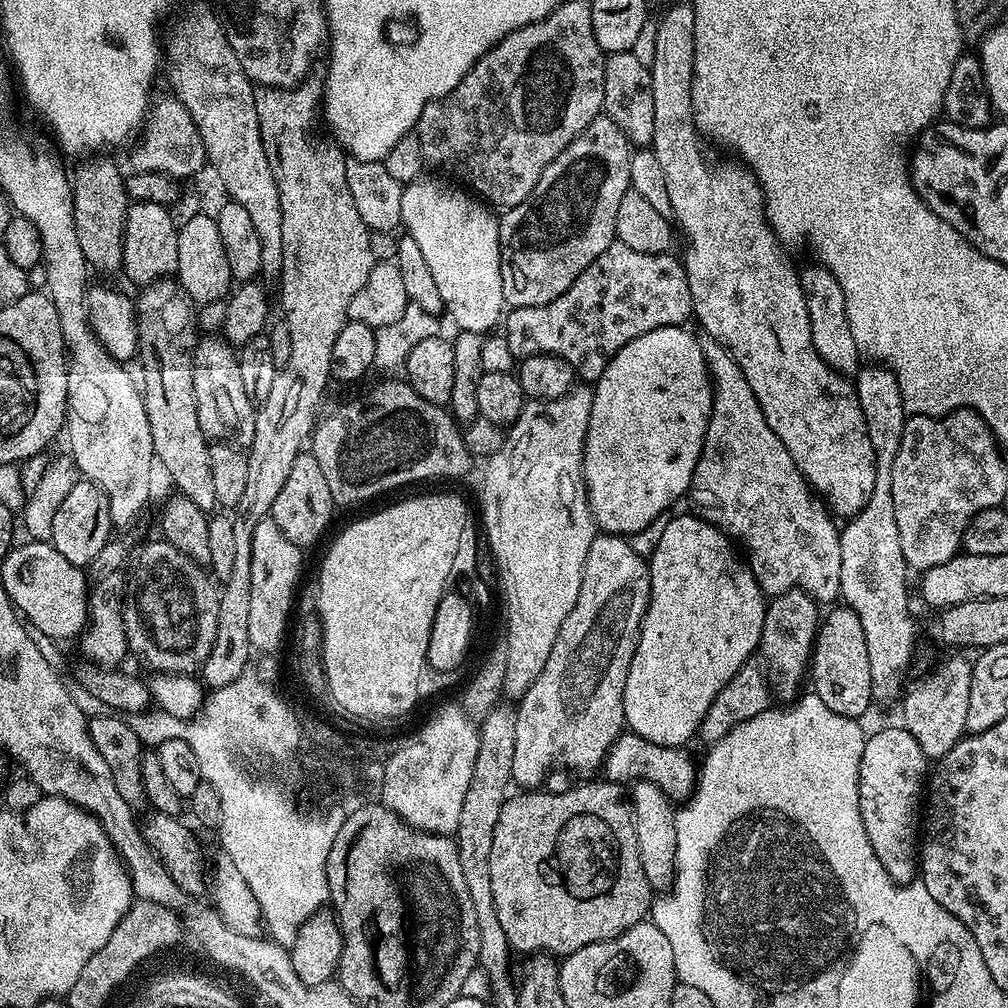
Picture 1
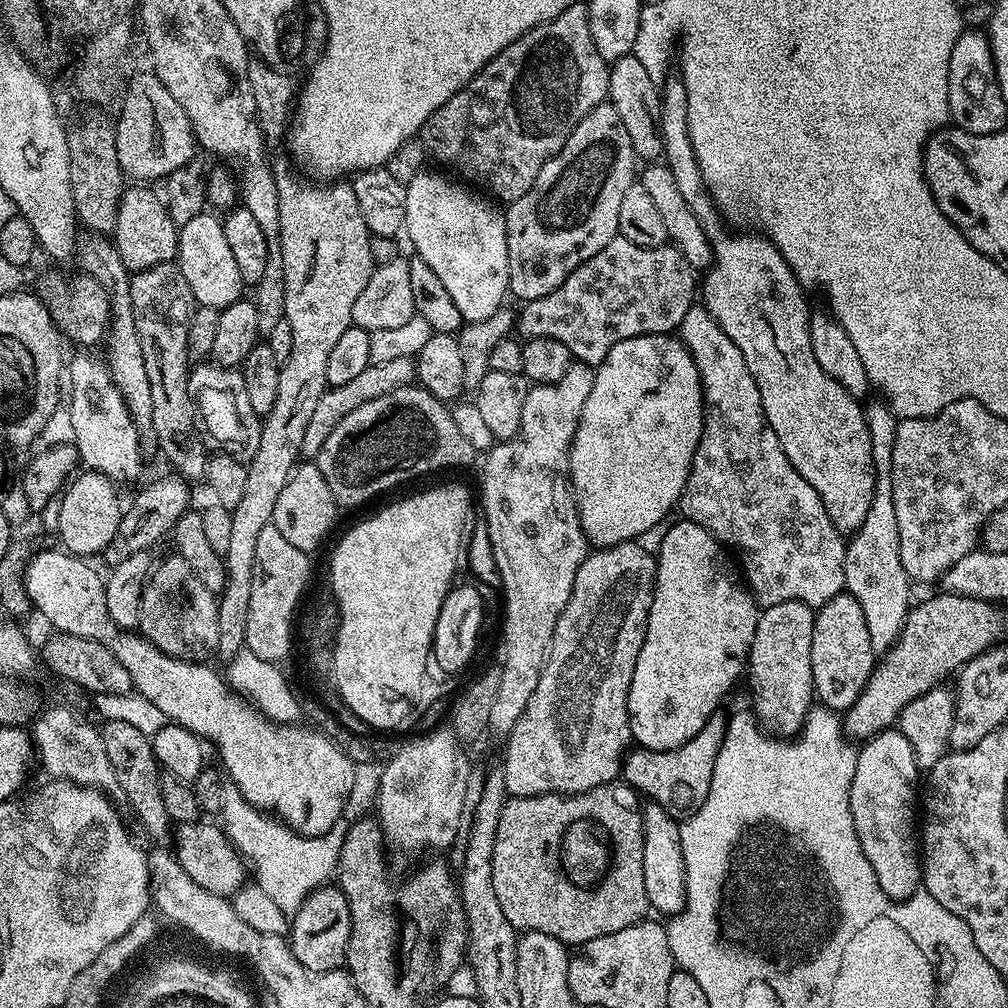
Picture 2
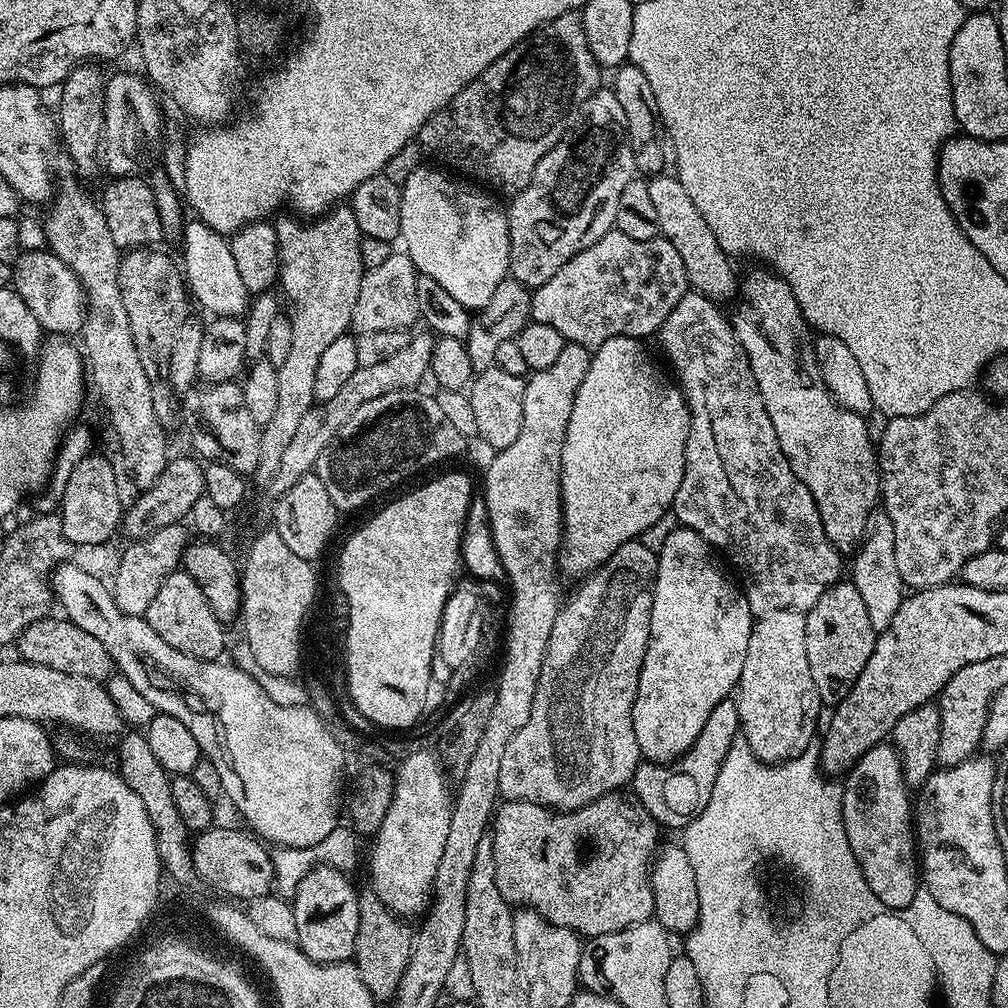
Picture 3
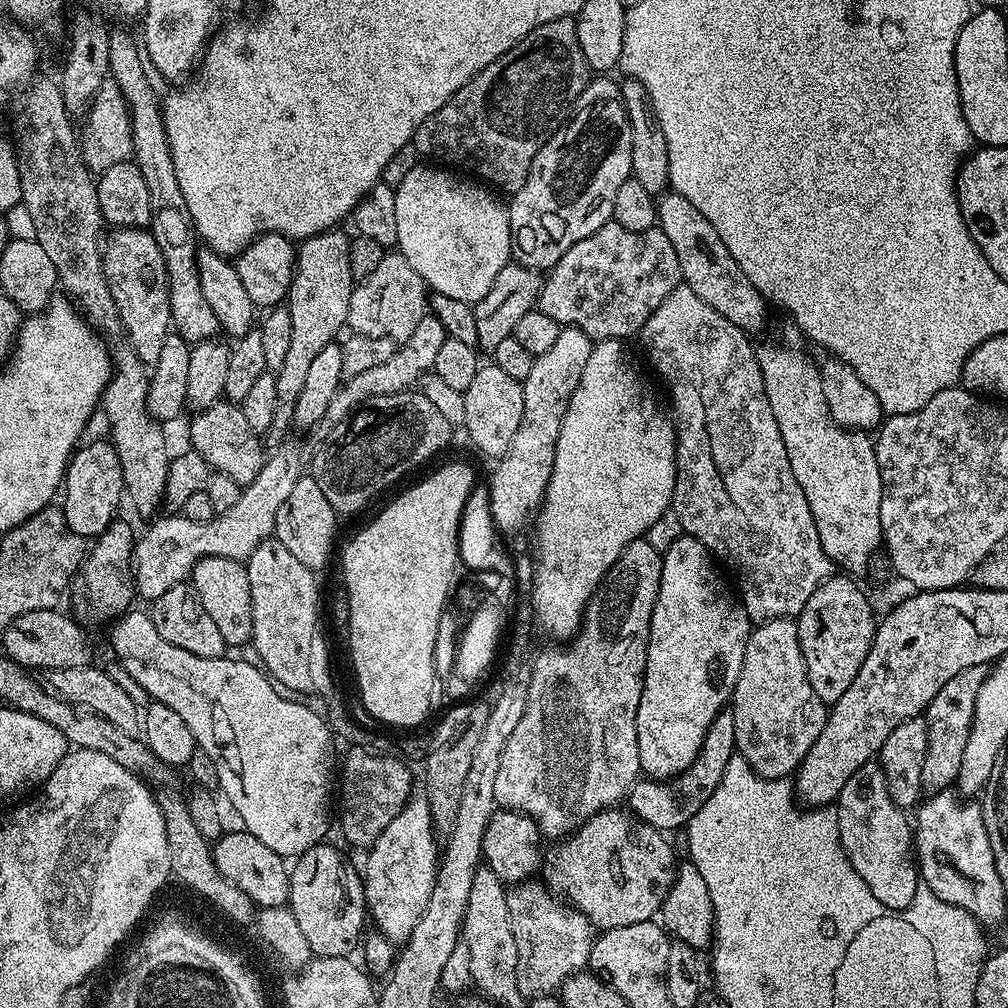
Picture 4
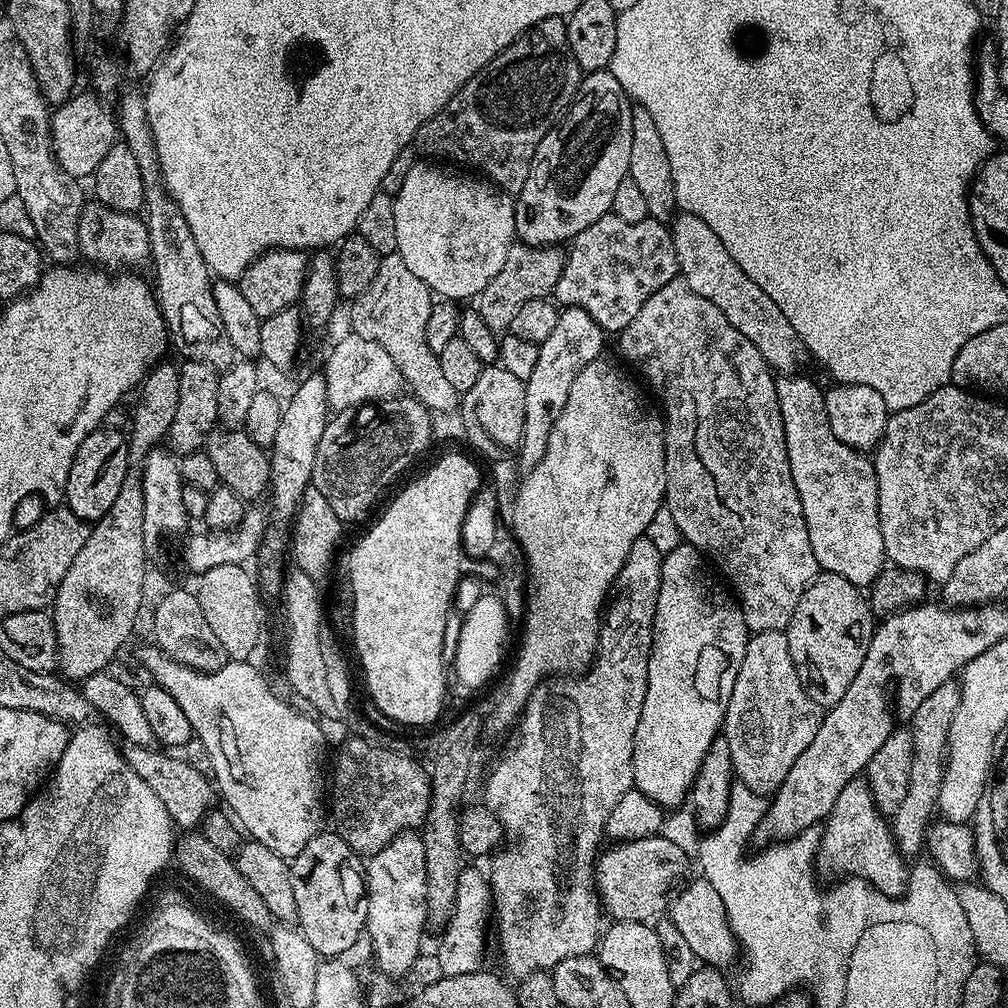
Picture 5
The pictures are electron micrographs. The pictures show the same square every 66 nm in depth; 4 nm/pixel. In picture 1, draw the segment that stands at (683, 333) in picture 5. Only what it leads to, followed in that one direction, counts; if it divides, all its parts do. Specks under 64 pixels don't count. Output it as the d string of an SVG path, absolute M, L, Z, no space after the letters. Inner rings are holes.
M701 339L700 345L712 381L712 413L708 415L704 451L700 453L692 486L686 493L696 507L693 508L695 515L719 528L741 549L744 547L748 551L746 563L765 597L781 596L791 588L800 588L821 605L839 601L842 546L837 521L814 495L778 434L770 430L770 422L766 422L766 414L762 414L762 406L758 406L758 398L754 398L754 390L750 390L750 382L746 382L746 374L742 374L738 362L734 362L732 355L714 339Z

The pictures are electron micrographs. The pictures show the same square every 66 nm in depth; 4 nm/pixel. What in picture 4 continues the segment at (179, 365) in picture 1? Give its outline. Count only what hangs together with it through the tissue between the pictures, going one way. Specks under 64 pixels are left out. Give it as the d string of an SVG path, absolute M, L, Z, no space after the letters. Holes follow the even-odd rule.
M117 228L107 233L102 251L106 282L118 306L123 331L128 331L127 343L141 364L156 365L173 327L168 275L162 250L158 250L158 242L154 242L148 228Z

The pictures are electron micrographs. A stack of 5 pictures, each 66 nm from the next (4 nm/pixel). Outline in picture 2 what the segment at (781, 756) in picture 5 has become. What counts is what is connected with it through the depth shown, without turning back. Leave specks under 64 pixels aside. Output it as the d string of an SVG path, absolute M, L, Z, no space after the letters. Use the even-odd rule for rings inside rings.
M797 600L778 602L757 615L754 642L748 651L746 680L752 687L754 715L771 735L792 738L799 732L814 706L810 646L814 638L816 614Z

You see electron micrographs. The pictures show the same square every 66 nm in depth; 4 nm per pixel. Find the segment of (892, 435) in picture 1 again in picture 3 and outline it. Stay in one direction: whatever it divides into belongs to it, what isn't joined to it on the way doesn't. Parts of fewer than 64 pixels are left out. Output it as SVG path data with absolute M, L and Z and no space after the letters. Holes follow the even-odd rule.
M882 510L873 511L868 519L868 530L860 541L850 560L850 582L862 594L862 602L870 613L870 626L874 626L877 634L885 632L898 614L898 606L906 595L906 585L902 582L902 574L898 574L898 558L894 558L894 526L890 526L890 518Z

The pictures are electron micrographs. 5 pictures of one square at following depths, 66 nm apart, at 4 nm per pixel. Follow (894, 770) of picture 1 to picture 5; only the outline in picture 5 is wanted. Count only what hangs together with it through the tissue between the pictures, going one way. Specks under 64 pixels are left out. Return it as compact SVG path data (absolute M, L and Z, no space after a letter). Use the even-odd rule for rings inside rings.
M867 779L846 782L842 794L838 794L838 802L834 802L834 810L830 810L820 834L820 851L816 853L815 865L821 873L833 872L836 878L869 881L893 898L903 896L907 890L909 865L896 848L892 825L878 810Z

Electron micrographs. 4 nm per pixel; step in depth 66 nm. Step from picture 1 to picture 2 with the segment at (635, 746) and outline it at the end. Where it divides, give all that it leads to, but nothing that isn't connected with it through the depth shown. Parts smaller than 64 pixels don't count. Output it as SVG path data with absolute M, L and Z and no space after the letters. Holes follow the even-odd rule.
M717 710L708 717L706 726L682 746L669 752L659 752L639 746L633 747L622 761L622 780L636 789L641 797L662 806L677 818L687 818L697 812L710 794L710 778L714 778L714 762L718 762L718 750L726 738L728 716Z

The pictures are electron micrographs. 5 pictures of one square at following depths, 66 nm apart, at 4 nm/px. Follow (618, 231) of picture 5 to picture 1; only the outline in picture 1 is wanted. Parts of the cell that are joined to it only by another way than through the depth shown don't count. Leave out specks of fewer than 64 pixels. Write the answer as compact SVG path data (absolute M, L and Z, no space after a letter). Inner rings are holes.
M613 242L610 246L606 246L606 250L602 254L598 254L598 258L594 258L594 262L590 262L590 266L586 266L586 270L582 270L582 274L578 274L578 278L574 278L570 290L566 290L566 294L554 298L554 302L550 302L546 306L530 306L529 308L511 309L511 311L503 317L502 334L506 338L507 345L510 346L510 354L514 354L517 358L536 356L540 352L547 356L560 356L570 364L573 373L575 373L581 381L595 382L602 374L602 370L606 370L610 358L614 358L614 354L618 354L618 350L622 350L622 346L626 346L626 342L630 342L634 338L638 338L650 330L658 330L666 326L683 325L685 323L684 319L689 319L691 316L692 299L690 298L690 282L686 278L686 270L684 269L683 263L681 263L677 257L675 260L672 254L668 252L638 254L638 250L630 250L630 246L626 246L619 242Z

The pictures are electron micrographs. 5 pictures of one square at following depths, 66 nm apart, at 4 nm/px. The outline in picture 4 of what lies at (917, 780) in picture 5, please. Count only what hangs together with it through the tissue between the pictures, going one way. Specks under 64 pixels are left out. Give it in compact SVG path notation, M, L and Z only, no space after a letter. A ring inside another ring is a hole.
M975 664L962 674L954 674L938 694L929 702L922 715L928 727L928 745L926 746L926 762L922 762L921 789L925 793L942 792L951 789L960 779L962 753L966 751L966 738L970 738L970 726L974 722L974 702L978 698L978 690L986 675L983 664Z

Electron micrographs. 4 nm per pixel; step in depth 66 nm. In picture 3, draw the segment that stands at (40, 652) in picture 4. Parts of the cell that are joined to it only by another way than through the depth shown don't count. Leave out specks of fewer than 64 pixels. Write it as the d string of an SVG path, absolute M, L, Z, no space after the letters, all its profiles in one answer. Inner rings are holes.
M45 618L26 626L14 645L15 651L20 651L17 652L19 659L38 666L50 666L50 670L62 670L62 674L80 674L82 678L107 681L114 671L114 665L106 646L102 646L94 634L86 634L82 626L66 618L59 619Z

